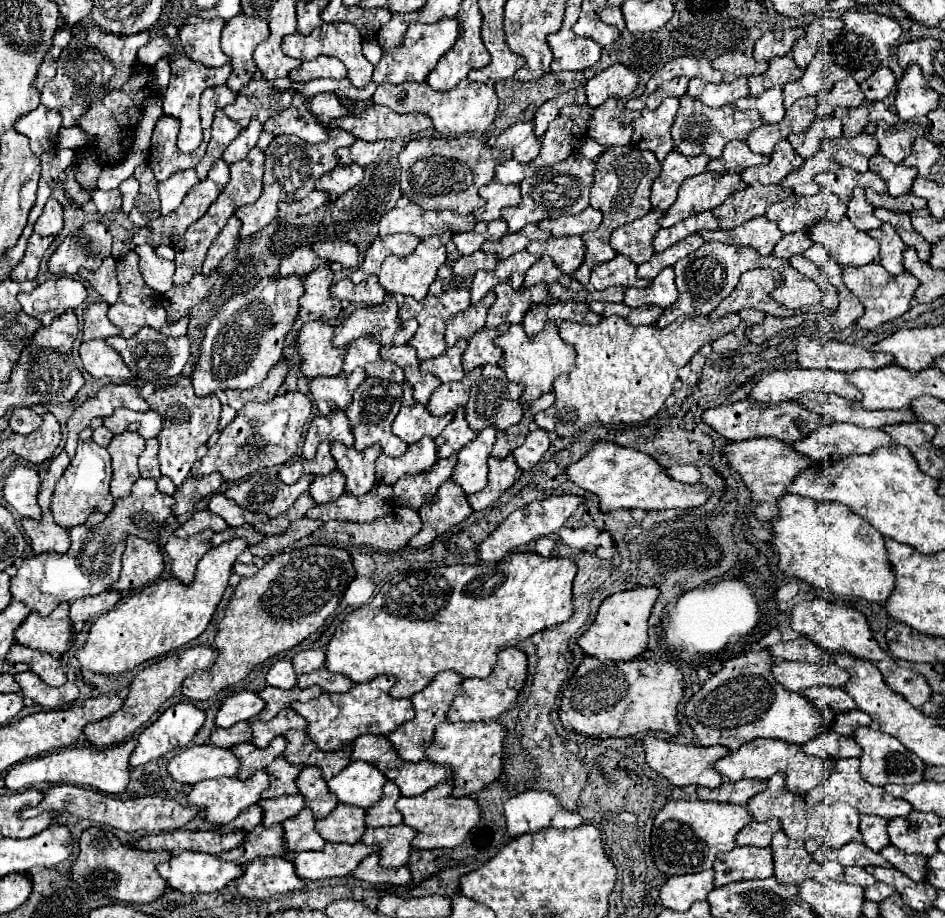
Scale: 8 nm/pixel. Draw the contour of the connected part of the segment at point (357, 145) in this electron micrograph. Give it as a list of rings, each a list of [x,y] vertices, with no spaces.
[[[356,140],[350,148],[338,148],[336,158],[338,158],[338,164],[356,162],[360,166],[368,166],[382,152],[382,148],[384,148],[384,140],[380,140],[380,142]]]

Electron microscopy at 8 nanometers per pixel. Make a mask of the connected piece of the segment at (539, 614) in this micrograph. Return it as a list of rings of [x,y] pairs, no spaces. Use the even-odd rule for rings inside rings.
[[[516,552],[516,554],[510,554],[510,560],[478,564],[478,566],[440,566],[440,568],[430,568],[430,570],[412,570],[410,574],[406,574],[406,572],[398,574],[398,576],[390,578],[370,602],[366,602],[364,606],[352,610],[344,618],[344,622],[338,626],[338,630],[334,632],[334,636],[332,636],[332,640],[330,640],[328,648],[326,648],[326,664],[324,666],[326,666],[328,672],[344,674],[354,684],[368,682],[368,680],[372,680],[372,678],[376,678],[380,674],[394,676],[396,684],[390,690],[390,694],[394,698],[410,698],[412,694],[420,692],[422,688],[426,688],[428,682],[434,680],[434,676],[440,670],[452,670],[452,672],[462,674],[464,678],[486,678],[492,672],[492,668],[496,666],[496,658],[498,658],[500,650],[516,646],[520,640],[530,638],[534,632],[540,632],[540,630],[546,630],[550,626],[562,624],[572,616],[572,580],[574,580],[574,576],[576,576],[576,566],[572,566],[572,560],[544,558],[544,556],[538,556],[534,552]]]

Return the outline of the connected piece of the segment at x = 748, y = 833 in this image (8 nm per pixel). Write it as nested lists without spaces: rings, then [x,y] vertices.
[[[770,818],[764,822],[752,820],[736,836],[736,846],[762,846],[762,848],[766,848],[766,846],[770,846],[774,832],[778,832],[778,830],[780,830],[780,820],[776,820],[776,818]]]

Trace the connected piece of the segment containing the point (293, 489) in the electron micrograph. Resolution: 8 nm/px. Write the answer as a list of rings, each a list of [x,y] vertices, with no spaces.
[[[262,472],[248,480],[242,480],[240,484],[228,486],[224,492],[226,498],[234,500],[242,508],[250,508],[252,512],[264,512],[268,518],[278,516],[280,512],[286,512],[294,500],[308,490],[314,476],[302,476],[296,484],[288,486],[284,484],[276,472]]]

